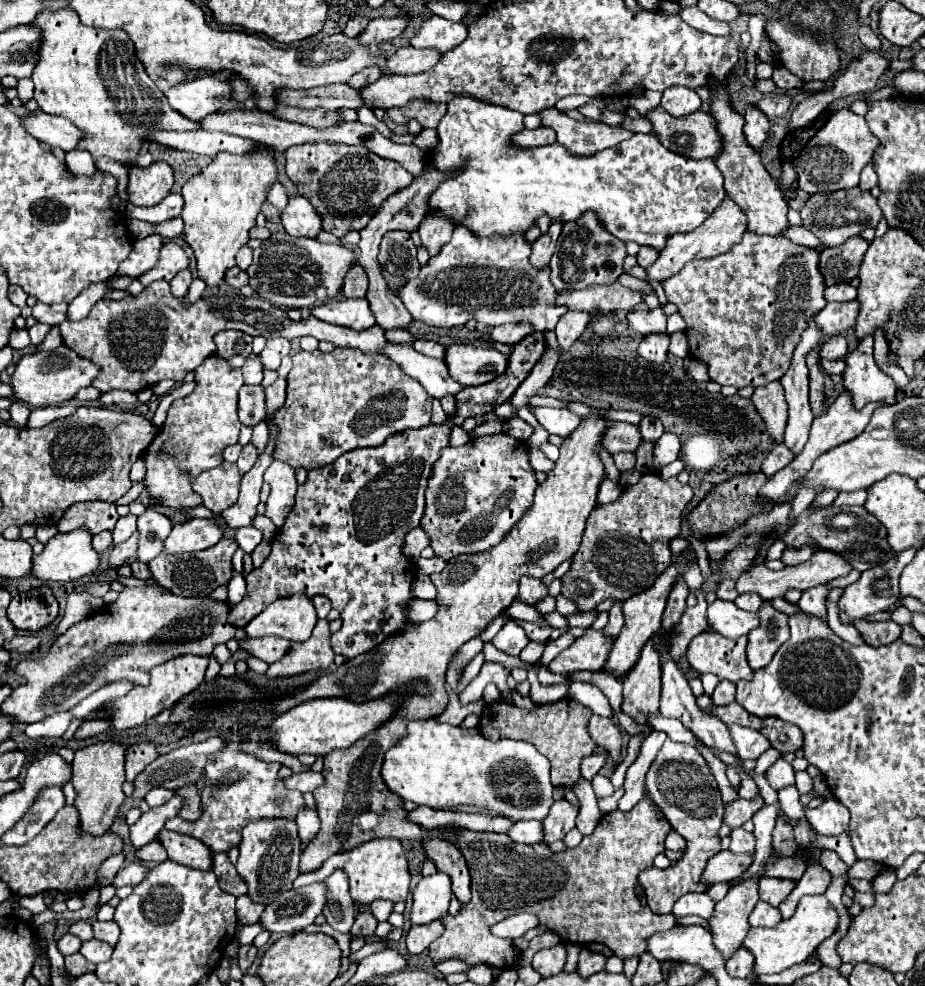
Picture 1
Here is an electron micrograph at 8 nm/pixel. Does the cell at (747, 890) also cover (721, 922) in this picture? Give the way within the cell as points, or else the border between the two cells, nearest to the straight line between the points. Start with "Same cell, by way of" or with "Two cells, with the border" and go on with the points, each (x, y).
Same cell, by way of (732, 908)

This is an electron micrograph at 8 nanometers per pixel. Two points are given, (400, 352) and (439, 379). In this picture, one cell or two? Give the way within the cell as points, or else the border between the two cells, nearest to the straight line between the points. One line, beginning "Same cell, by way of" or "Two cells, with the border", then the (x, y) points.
Same cell, by way of (420, 371)

